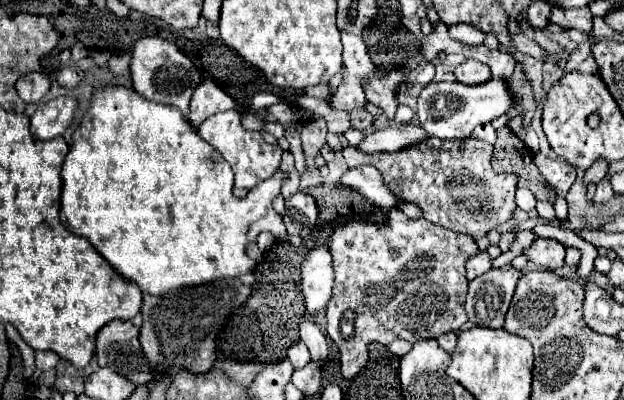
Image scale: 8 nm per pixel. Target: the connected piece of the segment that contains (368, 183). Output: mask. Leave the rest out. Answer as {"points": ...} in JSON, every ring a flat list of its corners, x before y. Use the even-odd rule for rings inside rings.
{"points":[[356,167,356,169,348,169,342,179,340,179,342,187,348,187,360,195,364,195,374,207,382,209,384,213,390,213,398,199,390,193,390,189,384,185,382,175,376,167]]}

